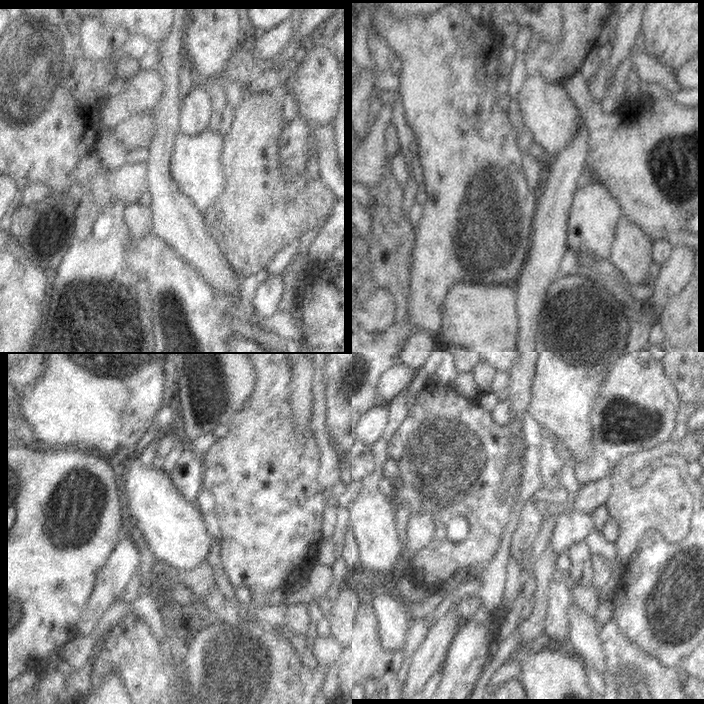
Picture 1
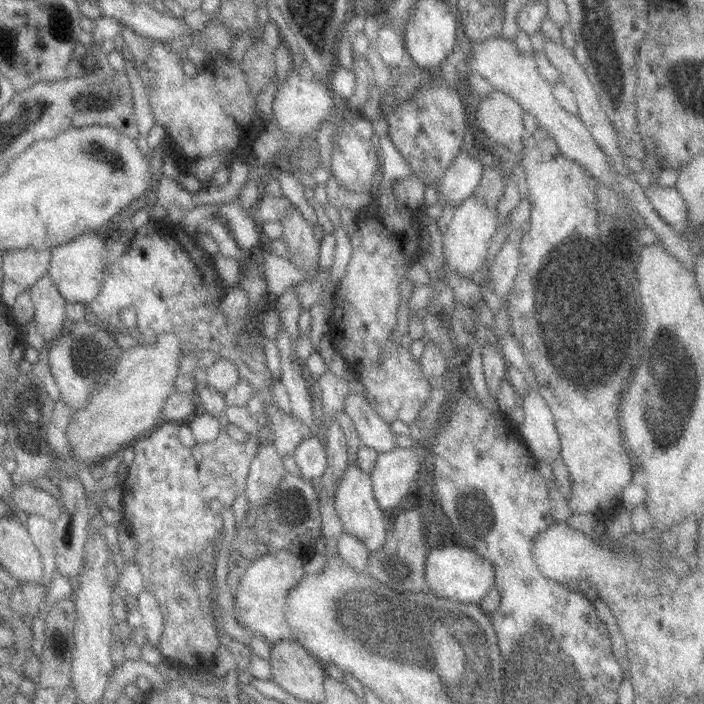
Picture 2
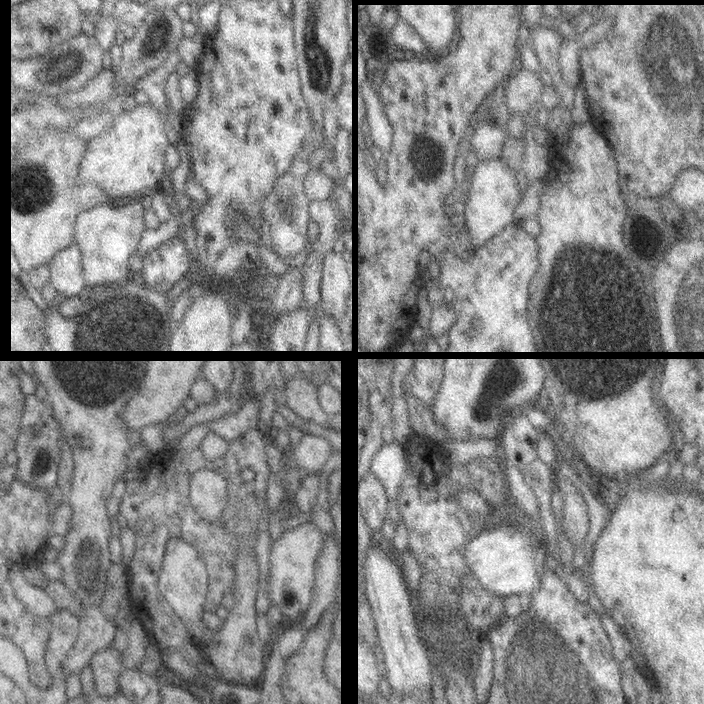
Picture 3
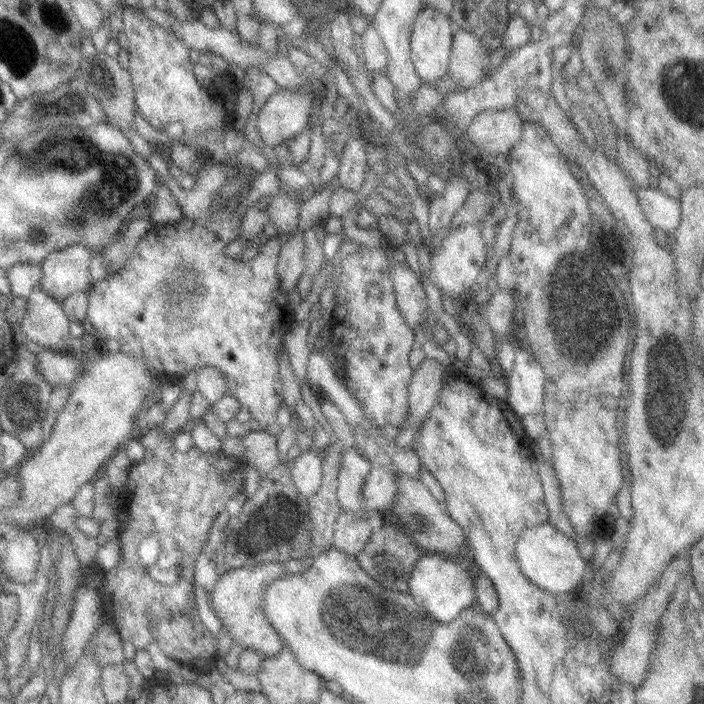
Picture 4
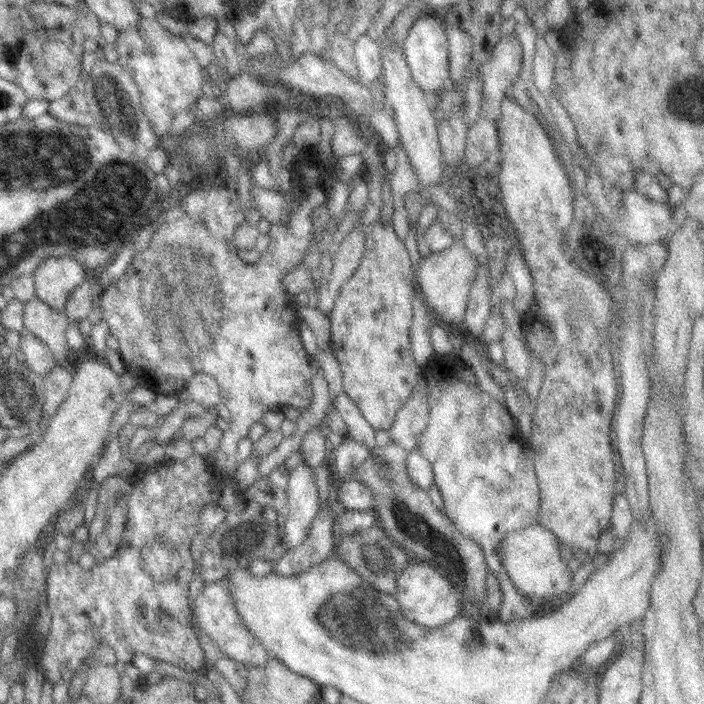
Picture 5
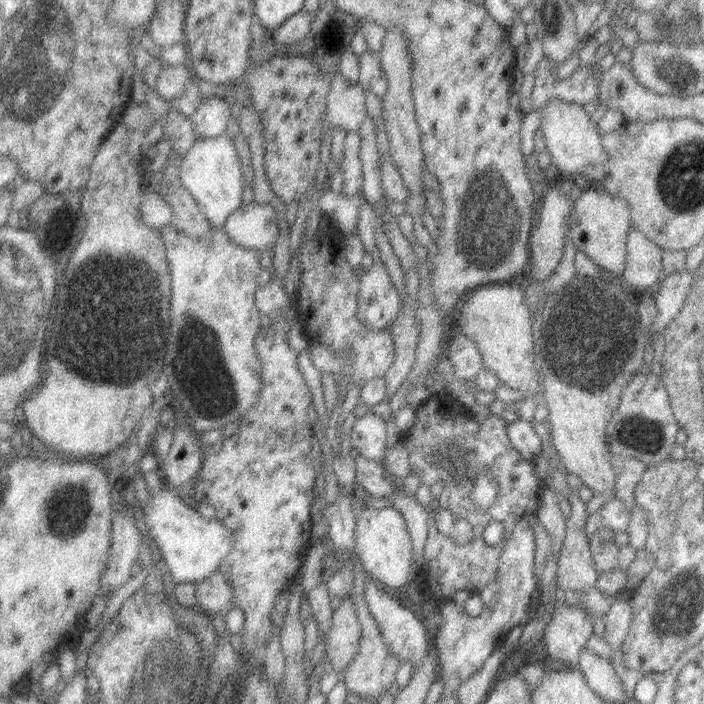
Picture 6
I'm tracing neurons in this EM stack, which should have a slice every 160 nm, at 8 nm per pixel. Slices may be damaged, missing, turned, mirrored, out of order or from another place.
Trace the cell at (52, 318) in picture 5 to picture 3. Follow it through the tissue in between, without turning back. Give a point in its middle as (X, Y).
(66, 277)

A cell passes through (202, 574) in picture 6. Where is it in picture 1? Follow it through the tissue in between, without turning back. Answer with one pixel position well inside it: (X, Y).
(176, 529)

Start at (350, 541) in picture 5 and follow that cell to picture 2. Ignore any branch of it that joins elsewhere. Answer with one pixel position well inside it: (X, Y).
(399, 565)

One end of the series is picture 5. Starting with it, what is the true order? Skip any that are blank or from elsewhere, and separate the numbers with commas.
5, 4, 2, 3, 6, 1

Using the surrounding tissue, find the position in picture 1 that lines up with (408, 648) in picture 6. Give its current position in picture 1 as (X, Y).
(408, 643)

